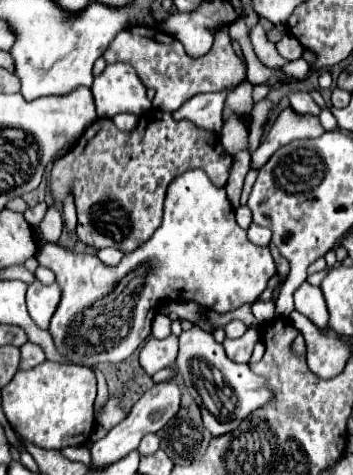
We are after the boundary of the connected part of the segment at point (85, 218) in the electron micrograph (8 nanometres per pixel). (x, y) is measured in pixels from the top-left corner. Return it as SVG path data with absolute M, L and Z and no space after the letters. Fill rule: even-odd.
M150 109L150 113L144 113L140 117L140 123L134 131L120 131L112 119L96 119L78 139L78 143L64 155L62 159L56 159L52 173L50 173L50 189L56 201L64 201L68 191L74 195L76 209L78 209L78 227L76 235L78 239L94 249L104 247L116 247L122 253L130 253L142 243L146 243L154 231L162 223L162 205L166 187L170 181L178 175L182 175L188 169L200 167L206 171L210 181L216 187L224 187L232 169L232 155L228 155L222 149L222 143L218 141L216 133L210 133L206 129L196 127L190 121L174 121L170 113Z

